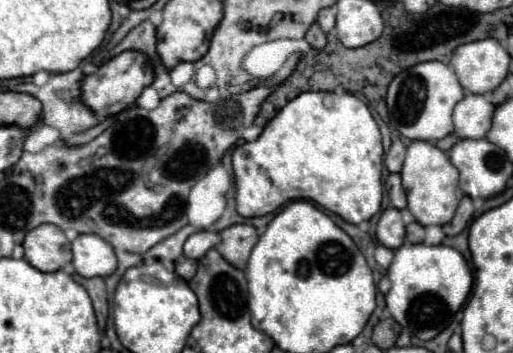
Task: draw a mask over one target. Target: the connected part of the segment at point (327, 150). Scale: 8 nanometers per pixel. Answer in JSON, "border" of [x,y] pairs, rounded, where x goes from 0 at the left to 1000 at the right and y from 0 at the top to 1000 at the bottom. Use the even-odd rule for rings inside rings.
{"border":[[[637,258],[587,263],[517,354],[497,399],[454,428],[462,603],[509,615],[559,569],[598,564],[700,637],[743,598],[747,439],[739,360],[700,275]]]}

